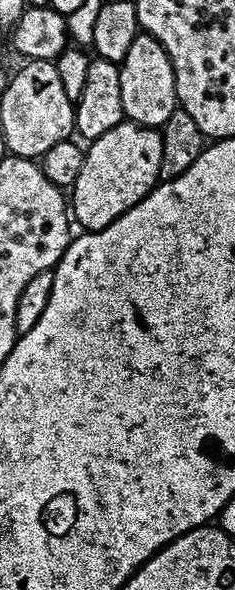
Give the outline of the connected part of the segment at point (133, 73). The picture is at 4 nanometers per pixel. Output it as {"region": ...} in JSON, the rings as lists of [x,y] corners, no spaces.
{"region":[[[141,33],[129,45],[123,62],[119,64],[121,73],[121,105],[128,120],[142,127],[161,129],[165,121],[177,110],[175,97],[175,74],[169,61],[169,53],[152,35]]]}

